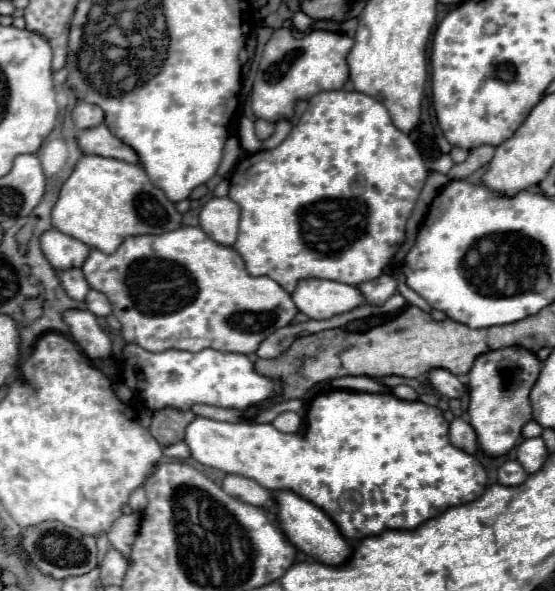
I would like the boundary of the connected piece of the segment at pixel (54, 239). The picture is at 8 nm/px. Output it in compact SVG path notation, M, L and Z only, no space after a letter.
M50 229L40 237L42 251L50 265L56 271L66 271L74 267L82 267L90 255L90 247L82 241L60 233L58 229Z

